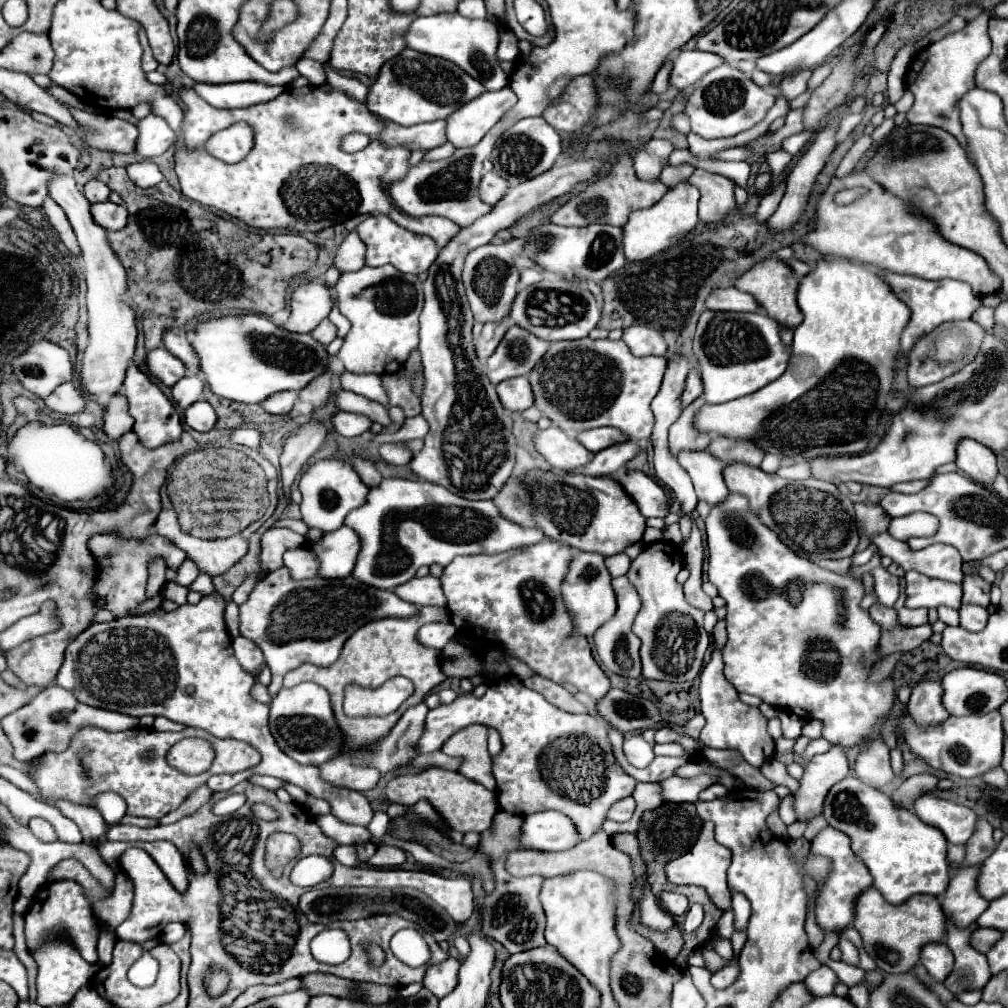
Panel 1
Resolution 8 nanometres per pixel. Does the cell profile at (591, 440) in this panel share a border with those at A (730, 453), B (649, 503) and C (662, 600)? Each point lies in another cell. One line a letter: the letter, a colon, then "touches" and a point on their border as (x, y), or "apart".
A: apart
B: apart
C: apart

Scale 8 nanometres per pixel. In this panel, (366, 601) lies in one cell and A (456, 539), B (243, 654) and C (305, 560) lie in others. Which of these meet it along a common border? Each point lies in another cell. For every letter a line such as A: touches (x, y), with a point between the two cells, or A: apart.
A: touches (370, 585)
B: touches (256, 645)
C: touches (296, 578)

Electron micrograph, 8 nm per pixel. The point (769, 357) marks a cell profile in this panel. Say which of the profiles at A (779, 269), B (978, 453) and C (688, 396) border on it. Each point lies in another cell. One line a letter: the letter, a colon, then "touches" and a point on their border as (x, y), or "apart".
A: touches (771, 318)
B: apart
C: touches (700, 379)

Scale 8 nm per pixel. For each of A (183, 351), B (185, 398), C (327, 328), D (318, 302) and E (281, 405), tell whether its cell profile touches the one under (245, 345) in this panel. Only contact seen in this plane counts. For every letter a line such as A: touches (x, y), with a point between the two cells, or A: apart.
A: touches (192, 351)
B: touches (201, 378)
C: touches (316, 340)
D: touches (296, 332)
E: touches (278, 392)

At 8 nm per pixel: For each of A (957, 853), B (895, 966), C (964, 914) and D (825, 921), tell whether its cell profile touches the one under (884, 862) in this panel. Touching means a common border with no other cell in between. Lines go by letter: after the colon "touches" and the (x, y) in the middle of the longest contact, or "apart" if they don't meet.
A: touches (947, 854)
B: touches (905, 899)
C: touches (948, 885)
D: touches (854, 852)

